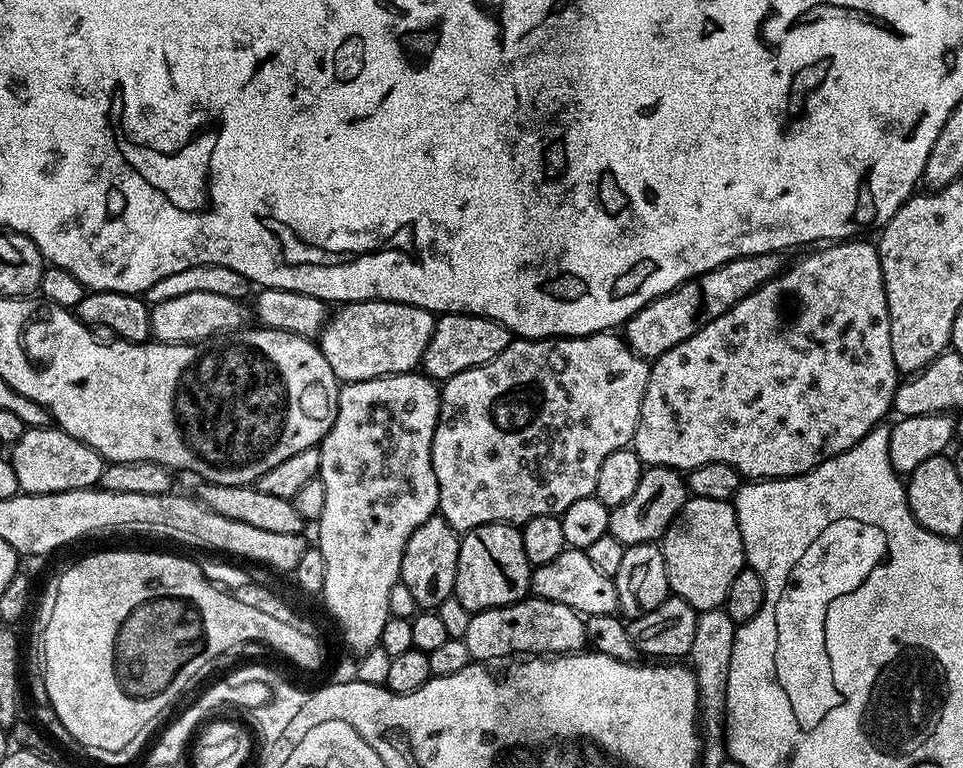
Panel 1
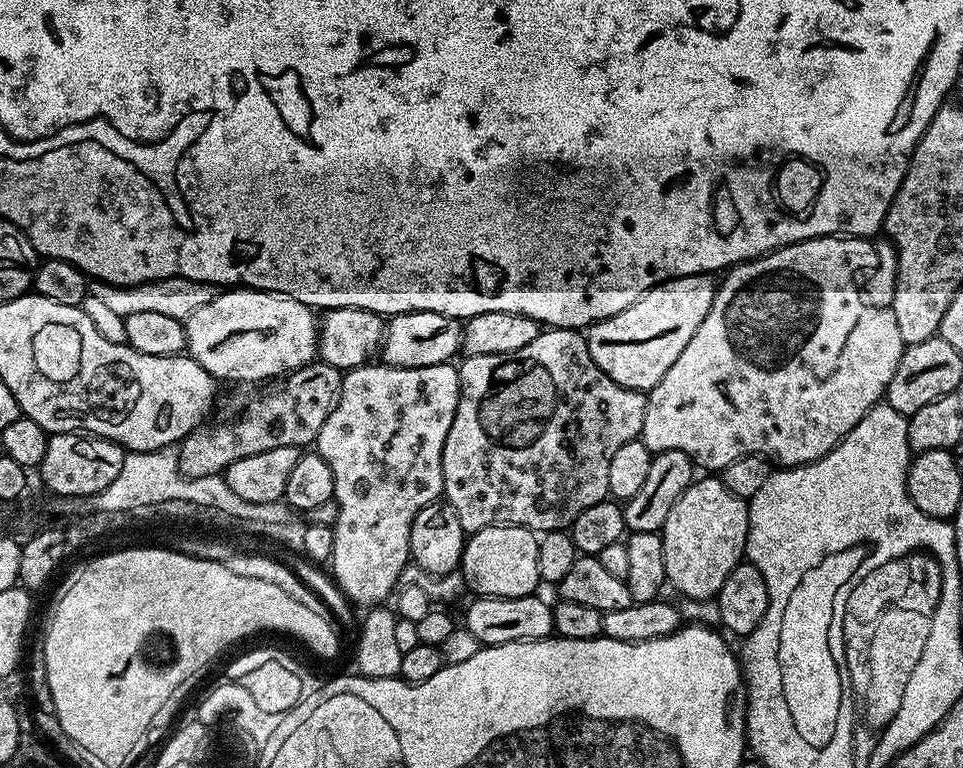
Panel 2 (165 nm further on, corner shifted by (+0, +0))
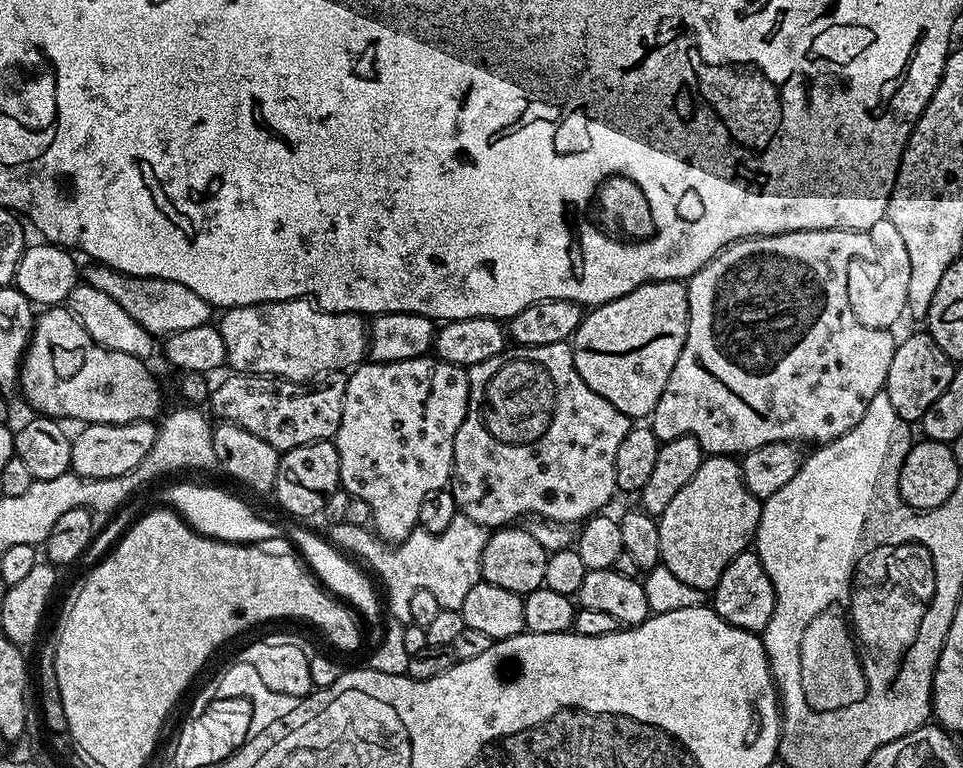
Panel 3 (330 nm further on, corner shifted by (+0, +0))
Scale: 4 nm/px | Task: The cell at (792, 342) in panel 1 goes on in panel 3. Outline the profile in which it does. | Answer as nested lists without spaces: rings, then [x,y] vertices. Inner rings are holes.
[[[842,228],[806,230],[805,232],[783,232],[782,234],[774,234],[773,236],[747,236],[745,240],[736,240],[733,244],[727,244],[710,262],[706,262],[706,266],[698,269],[686,284],[688,290],[688,333],[686,334],[686,342],[682,346],[682,354],[678,354],[678,362],[674,362],[674,370],[670,370],[670,378],[666,382],[666,390],[662,390],[662,398],[658,398],[658,406],[654,406],[654,410],[652,411],[650,417],[652,433],[661,442],[673,440],[679,436],[693,436],[704,448],[705,453],[714,456],[726,456],[729,454],[749,452],[758,446],[766,446],[766,442],[786,442],[787,440],[801,442],[800,440],[805,440],[806,443],[812,444],[808,446],[819,446],[821,444],[828,444],[842,434],[854,430],[854,426],[858,426],[858,422],[862,422],[862,414],[866,414],[866,406],[870,406],[872,399],[879,392],[884,391],[886,374],[890,374],[890,358],[894,358],[894,350],[898,343],[897,337],[892,337],[891,335],[893,333],[889,329],[870,329],[867,326],[862,326],[861,322],[858,322],[855,318],[854,311],[850,308],[850,302],[847,300],[847,274],[853,271],[854,268],[852,259],[856,256],[856,240],[858,240],[857,233]]]

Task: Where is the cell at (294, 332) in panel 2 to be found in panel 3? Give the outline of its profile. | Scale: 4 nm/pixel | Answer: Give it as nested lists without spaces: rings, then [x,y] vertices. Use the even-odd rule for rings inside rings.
[[[308,298],[230,308],[221,316],[218,327],[228,355],[226,364],[236,374],[312,380],[323,372],[359,365],[370,343],[366,320],[360,317],[363,315],[355,311],[326,312]]]

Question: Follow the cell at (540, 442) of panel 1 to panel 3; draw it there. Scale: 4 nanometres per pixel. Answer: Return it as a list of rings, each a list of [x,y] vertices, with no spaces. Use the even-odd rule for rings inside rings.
[[[567,343],[555,344],[554,346],[534,346],[533,348],[521,348],[519,346],[509,347],[502,354],[498,354],[494,358],[486,358],[486,362],[478,362],[467,369],[468,373],[468,409],[466,410],[466,418],[462,422],[462,426],[458,426],[458,434],[454,438],[454,462],[452,463],[452,479],[450,481],[450,491],[456,500],[456,506],[459,515],[470,518],[474,522],[478,522],[483,528],[495,530],[505,526],[515,525],[523,516],[532,516],[531,518],[539,518],[549,521],[553,524],[563,524],[572,526],[572,523],[583,522],[590,516],[595,516],[612,500],[612,495],[617,495],[616,479],[614,478],[614,458],[618,458],[618,445],[622,443],[622,438],[626,438],[630,427],[630,417],[622,414],[622,410],[618,410],[614,406],[610,406],[610,402],[606,402],[606,398],[602,398],[602,394],[594,394],[594,390],[590,390],[590,386],[586,386],[586,382],[582,382],[582,374],[578,374],[578,370],[574,366],[574,358],[572,357],[572,349]]]

